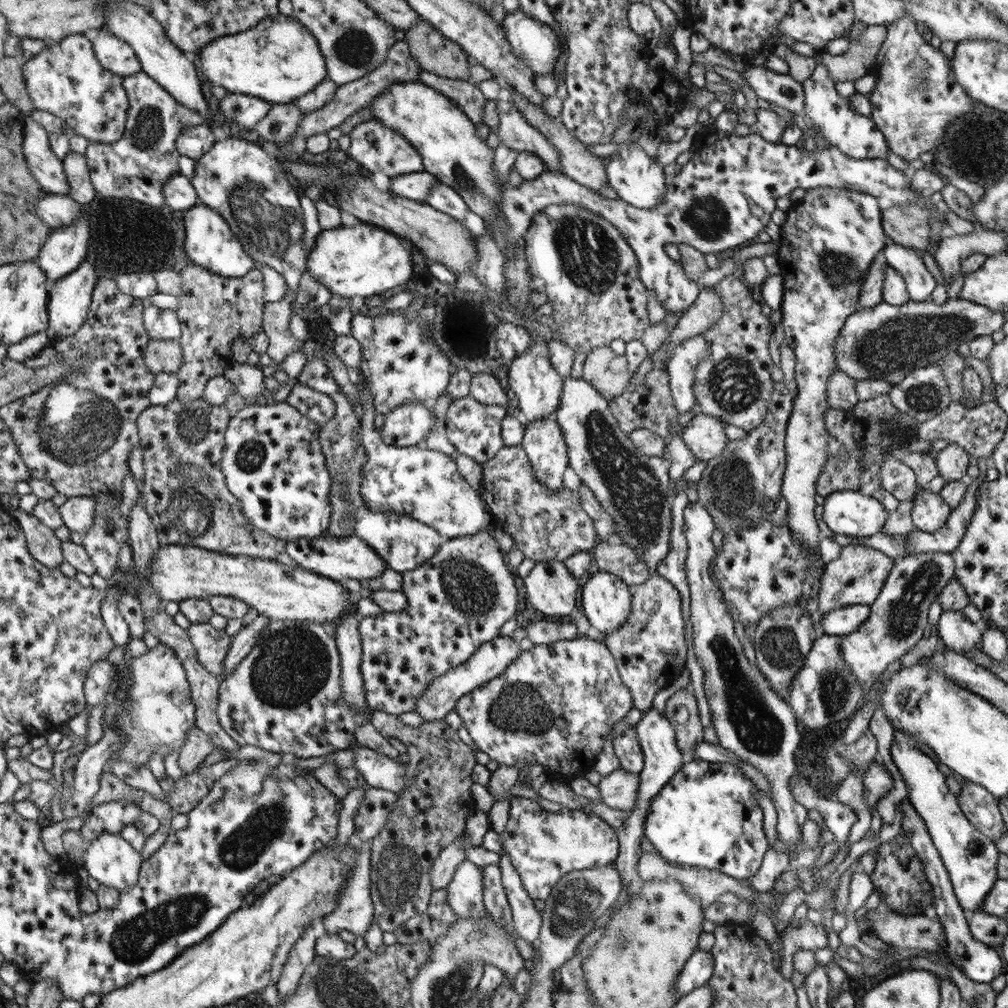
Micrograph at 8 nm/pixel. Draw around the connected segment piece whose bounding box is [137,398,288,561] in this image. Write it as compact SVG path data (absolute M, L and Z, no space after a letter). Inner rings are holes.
M200 398L182 402L174 399L165 405L151 404L138 417L141 431L144 508L157 528L161 545L178 544L202 547L204 550L246 555L262 560L276 560L287 547L285 540L256 528L243 513L241 502L228 490L220 470L225 432L231 419L226 405L213 405ZM182 465L196 465L208 470L205 484L188 481L182 475Z

